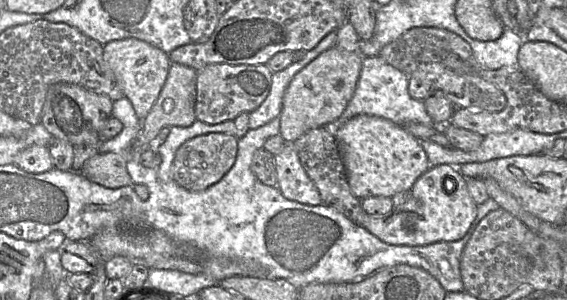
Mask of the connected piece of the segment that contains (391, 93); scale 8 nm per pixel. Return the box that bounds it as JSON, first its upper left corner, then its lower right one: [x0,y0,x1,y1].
[324,56,435,136]

